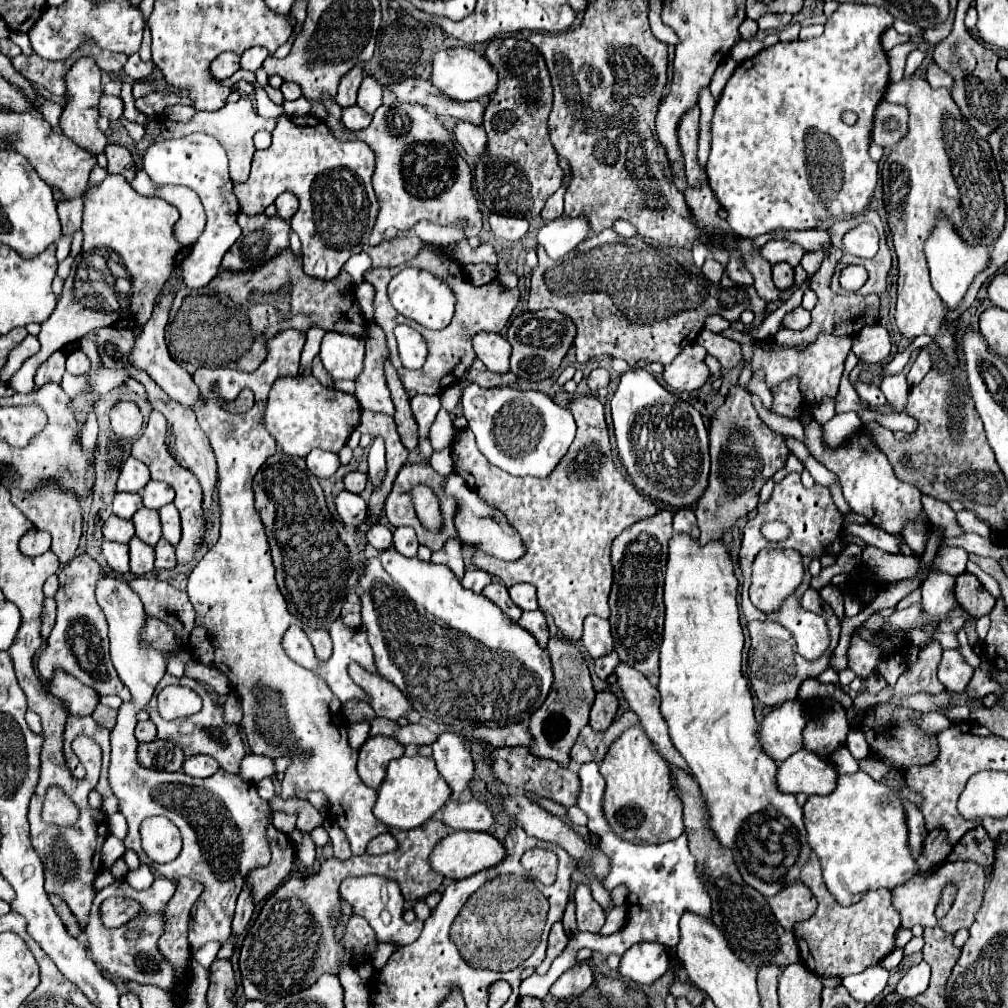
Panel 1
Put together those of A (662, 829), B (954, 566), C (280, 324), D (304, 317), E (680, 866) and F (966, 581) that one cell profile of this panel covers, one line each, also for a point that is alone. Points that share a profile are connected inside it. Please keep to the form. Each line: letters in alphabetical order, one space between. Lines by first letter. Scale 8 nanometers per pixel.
A
B
C D
E
F

